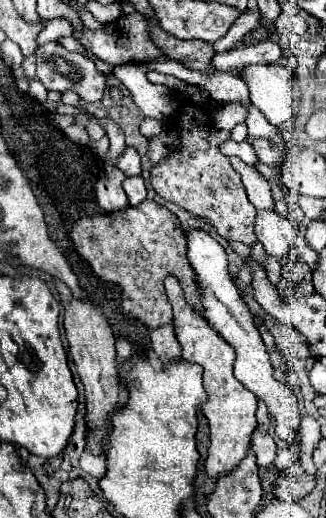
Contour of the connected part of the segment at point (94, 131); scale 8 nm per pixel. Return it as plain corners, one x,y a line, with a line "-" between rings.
87,113
87,117
89,119
87,132
89,134
90,140
95,141
103,138
105,136
105,132
103,128
98,124
97,117
93,117
93,115
89,115
89,113

